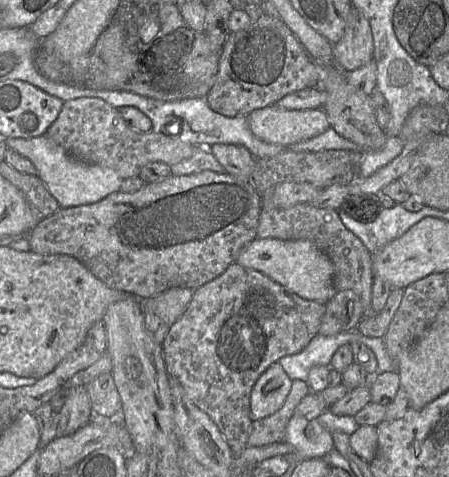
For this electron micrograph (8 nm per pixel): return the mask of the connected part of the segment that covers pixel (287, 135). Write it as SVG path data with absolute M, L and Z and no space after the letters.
M270 105L252 111L247 118L250 130L257 138L283 146L313 138L331 128L322 108L286 110Z

